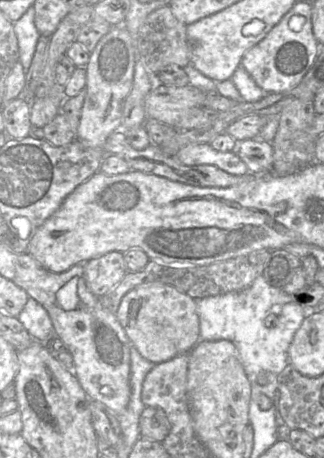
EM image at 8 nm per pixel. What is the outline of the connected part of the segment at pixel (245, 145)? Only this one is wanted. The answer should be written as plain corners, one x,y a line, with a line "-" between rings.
257,138
238,142
235,152
252,174
267,174
273,164
273,147
271,142

